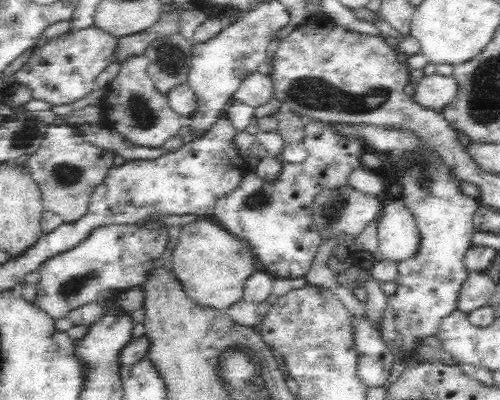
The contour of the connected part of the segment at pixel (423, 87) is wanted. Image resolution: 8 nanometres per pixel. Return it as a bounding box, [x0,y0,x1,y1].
[412,73,458,111]

